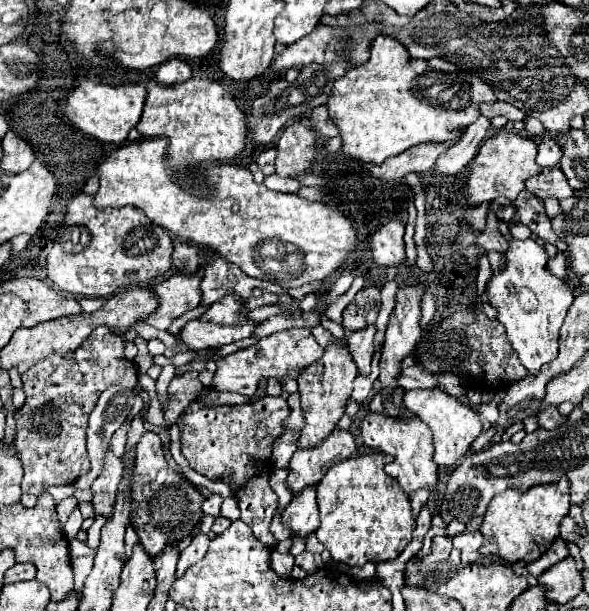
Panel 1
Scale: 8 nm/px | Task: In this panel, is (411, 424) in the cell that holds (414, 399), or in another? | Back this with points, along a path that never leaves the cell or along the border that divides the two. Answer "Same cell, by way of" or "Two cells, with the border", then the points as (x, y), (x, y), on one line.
Two cells, with the border (405, 408), (417, 414), (431, 429), (434, 446), (433, 460), (437, 463), (439, 470)

